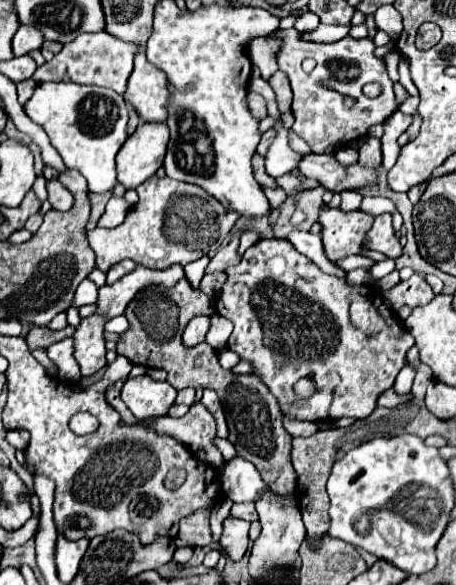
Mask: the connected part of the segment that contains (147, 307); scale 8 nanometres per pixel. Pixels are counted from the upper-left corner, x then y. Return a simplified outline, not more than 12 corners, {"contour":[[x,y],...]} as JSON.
{"contour":[[187,279],[127,305],[117,355],[167,383],[217,391],[229,441],[277,495],[294,495],[291,435],[257,375],[185,347],[213,313]]}

